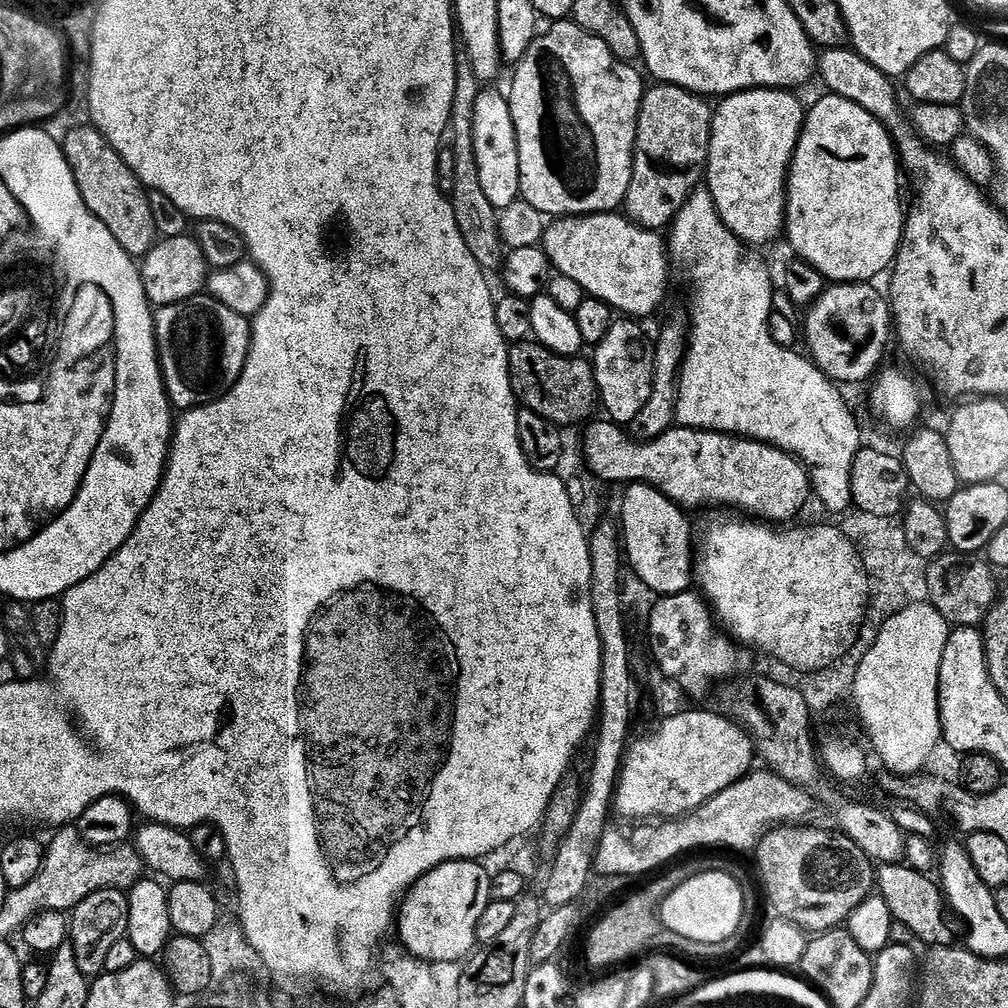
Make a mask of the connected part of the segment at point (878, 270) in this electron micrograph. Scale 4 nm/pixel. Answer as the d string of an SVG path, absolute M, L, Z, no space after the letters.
M824 94L824 97L816 105L807 109L804 117L804 129L800 132L798 146L792 155L792 165L788 167L788 207L786 209L786 240L796 251L795 255L801 260L805 260L810 266L814 266L824 276L825 281L838 284L854 284L857 282L875 281L875 276L880 276L891 269L896 252L900 249L900 239L904 236L904 221L906 219L906 208L900 205L900 172L902 164L898 159L898 148L894 143L894 136L889 129L884 127L884 123L878 118L874 118L858 102L850 102L841 96Z

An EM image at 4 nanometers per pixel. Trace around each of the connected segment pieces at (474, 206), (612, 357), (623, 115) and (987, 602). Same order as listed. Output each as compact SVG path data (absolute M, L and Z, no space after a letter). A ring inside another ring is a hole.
M457 53L455 60L455 96L452 107L451 135L454 134L452 151L455 156L455 182L450 189L452 209L458 220L459 229L466 241L466 246L475 260L486 272L499 271L506 259L506 246L500 234L498 210L493 206L482 188L478 175L477 152L474 150L474 107L482 86L474 74L473 63L468 55Z
M632 318L617 319L610 326L606 338L595 345L596 390L599 403L606 411L607 419L621 425L631 425L633 418L646 406L646 398L650 398L650 390L654 382L654 344L639 328Z
M571 19L553 23L549 28L552 28L549 32L541 31L537 35L530 50L515 65L512 92L507 93L518 134L521 197L549 218L615 212L630 190L638 114L646 91L645 77L640 77L631 63L619 60L602 38L582 30Z
M955 550L945 551L928 564L928 600L949 625L983 625L984 617L998 599L995 575L997 573L987 559Z

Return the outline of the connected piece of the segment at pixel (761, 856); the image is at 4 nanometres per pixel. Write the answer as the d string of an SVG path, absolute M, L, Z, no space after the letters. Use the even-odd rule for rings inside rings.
M777 826L773 828L756 845L754 857L756 856L756 868L760 871L760 884L764 887L764 896L768 899L769 906L772 907L771 915L781 920L787 920L790 924L797 924L799 928L804 929L805 933L819 934L841 927L850 918L850 914L854 914L854 910L858 910L858 906L862 906L862 902L866 902L866 898L873 895L876 886L876 868L871 858L864 855L850 838L843 835L840 840L832 840L833 831L808 827L812 826Z

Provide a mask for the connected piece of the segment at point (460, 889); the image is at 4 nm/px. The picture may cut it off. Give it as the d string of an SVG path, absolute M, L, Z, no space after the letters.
M450 860L423 876L405 895L400 906L396 931L405 950L412 958L421 962L460 962L467 959L476 948L478 921L483 911L493 900L491 886L493 875L487 871L481 861Z

